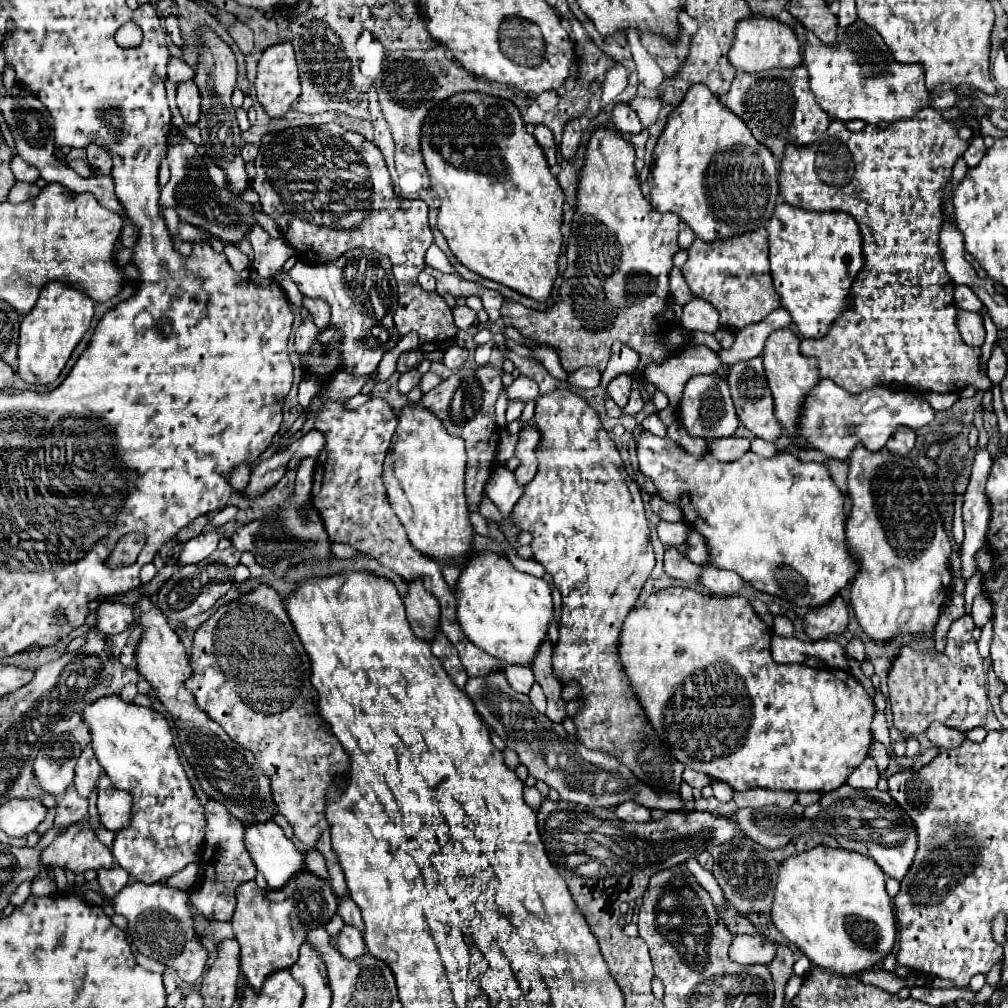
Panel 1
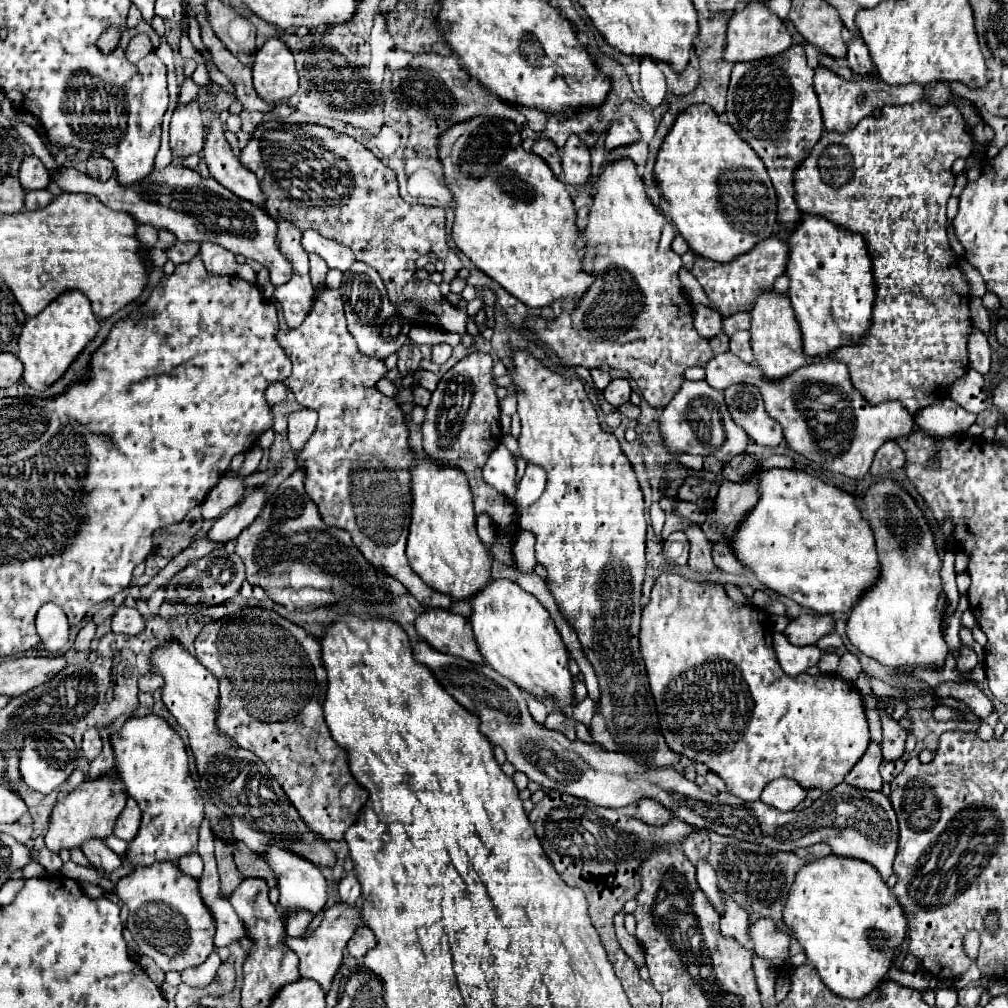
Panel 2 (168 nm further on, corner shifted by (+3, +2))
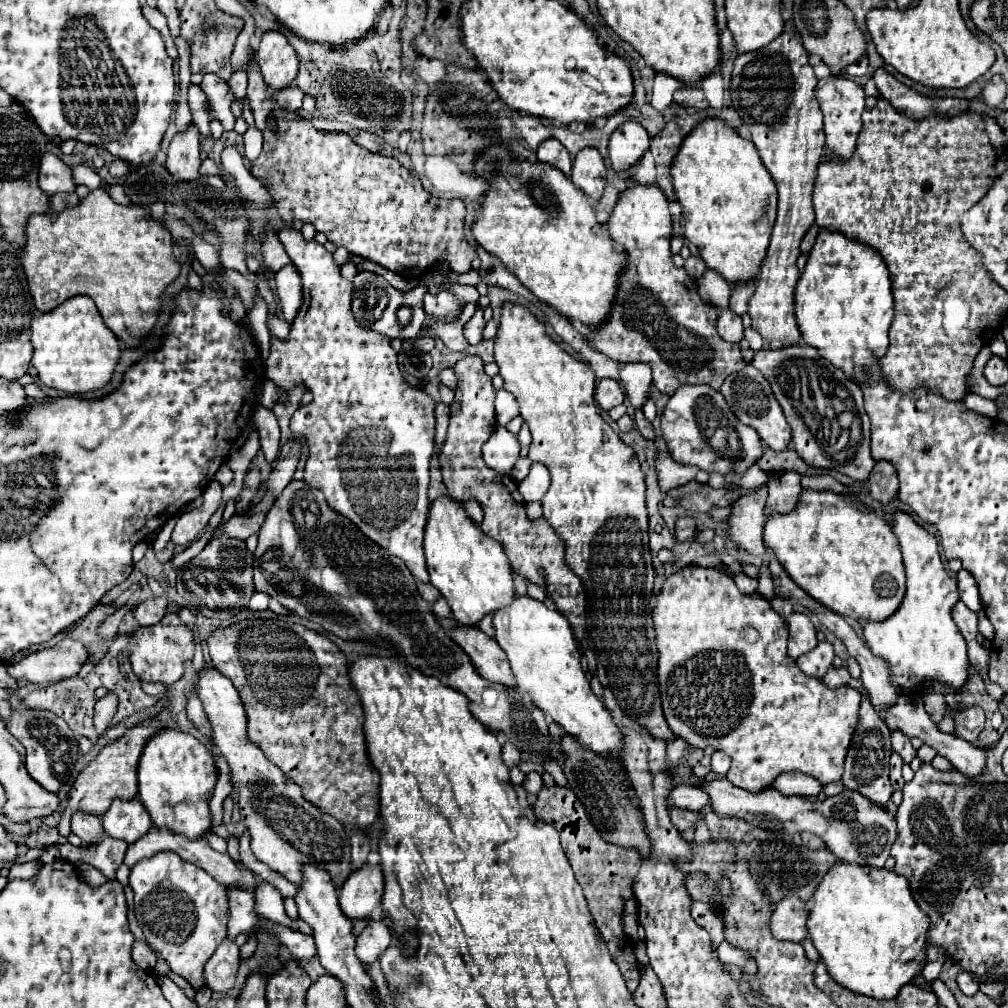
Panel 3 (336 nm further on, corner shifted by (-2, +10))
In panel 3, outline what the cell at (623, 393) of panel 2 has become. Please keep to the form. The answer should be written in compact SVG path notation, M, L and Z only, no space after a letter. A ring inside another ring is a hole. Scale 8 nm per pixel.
M602 378L598 382L598 386L596 386L594 398L596 398L596 402L600 404L602 410L610 410L610 408L614 408L614 406L618 406L618 404L624 402L626 392L622 390L622 386L616 380Z

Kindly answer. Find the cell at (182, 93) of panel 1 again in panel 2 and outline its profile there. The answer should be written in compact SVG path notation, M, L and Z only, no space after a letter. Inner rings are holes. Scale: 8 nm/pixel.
M197 102L177 106L171 118L171 150L173 158L199 154L205 144L205 128Z

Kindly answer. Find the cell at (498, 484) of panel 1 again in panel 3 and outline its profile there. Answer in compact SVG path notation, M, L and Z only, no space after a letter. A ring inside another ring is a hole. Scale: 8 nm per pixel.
M498 426L490 440L484 444L482 454L484 462L492 470L496 470L498 474L510 474L520 456L520 442L504 426Z

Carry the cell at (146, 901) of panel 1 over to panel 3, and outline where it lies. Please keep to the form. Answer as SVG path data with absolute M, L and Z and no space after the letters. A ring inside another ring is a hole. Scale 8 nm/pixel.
M170 850L140 860L130 870L130 886L134 892L134 914L150 946L170 964L172 972L186 978L194 988L202 988L204 964L226 938L226 886Z

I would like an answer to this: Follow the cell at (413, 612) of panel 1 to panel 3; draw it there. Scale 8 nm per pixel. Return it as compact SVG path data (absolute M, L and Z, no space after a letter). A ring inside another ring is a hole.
M456 626L450 628L448 634L472 658L476 670L480 670L484 678L490 682L514 686L508 658L496 640L486 636L478 626Z

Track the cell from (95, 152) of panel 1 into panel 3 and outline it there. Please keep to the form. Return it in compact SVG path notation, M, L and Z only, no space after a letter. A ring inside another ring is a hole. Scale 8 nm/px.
M114 160L110 166L108 166L108 172L112 178L120 178L120 176L126 176L130 172L130 166L124 162L124 160Z

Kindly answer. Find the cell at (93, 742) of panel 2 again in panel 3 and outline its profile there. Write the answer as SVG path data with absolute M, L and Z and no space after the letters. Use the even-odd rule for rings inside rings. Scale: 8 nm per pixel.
M112 692L96 702L96 708L94 708L94 728L96 728L98 734L104 734L108 730L110 720L116 714L116 702L118 702L118 698Z

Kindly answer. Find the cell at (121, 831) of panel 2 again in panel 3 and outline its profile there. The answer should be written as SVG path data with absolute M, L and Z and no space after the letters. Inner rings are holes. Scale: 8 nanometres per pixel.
M138 798L134 800L116 800L112 802L112 812L104 814L104 830L112 838L122 838L128 844L142 838L150 828L152 822L148 818L148 812L144 810L142 802Z

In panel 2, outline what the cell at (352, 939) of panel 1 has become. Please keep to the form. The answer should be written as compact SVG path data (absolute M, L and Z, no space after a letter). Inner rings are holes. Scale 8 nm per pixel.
M359 926L347 944L347 952L353 958L363 958L363 954L367 954L367 950L371 950L371 946L375 946L375 934L371 934L371 930L367 930L367 926Z

